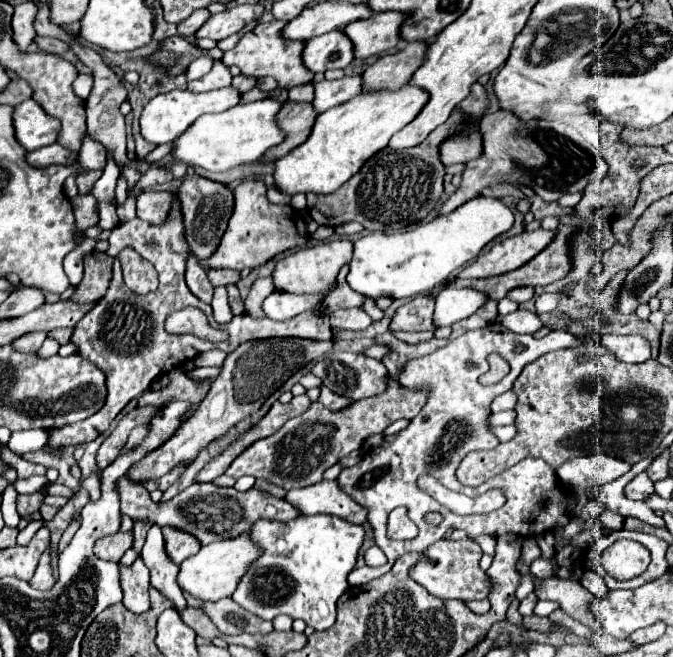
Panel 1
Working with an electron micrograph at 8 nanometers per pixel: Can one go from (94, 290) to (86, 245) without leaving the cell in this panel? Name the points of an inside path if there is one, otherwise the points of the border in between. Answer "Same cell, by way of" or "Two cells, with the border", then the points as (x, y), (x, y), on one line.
Two cells, with the border (75, 288), (80, 284), (83, 278), (84, 256), (86, 256), (86, 254), (89, 254), (90, 252), (92, 252), (92, 250), (95, 249)

